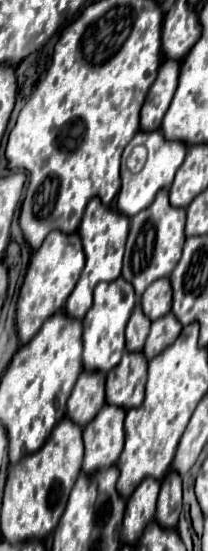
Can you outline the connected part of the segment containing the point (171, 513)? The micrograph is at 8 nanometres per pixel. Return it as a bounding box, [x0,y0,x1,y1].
[156,471,182,527]

